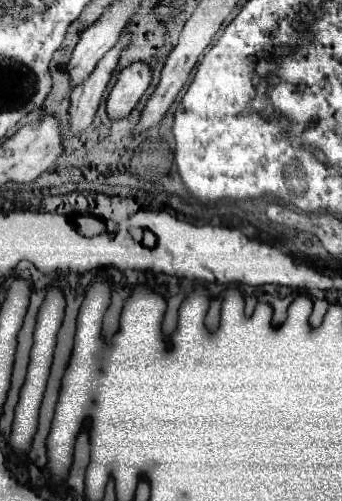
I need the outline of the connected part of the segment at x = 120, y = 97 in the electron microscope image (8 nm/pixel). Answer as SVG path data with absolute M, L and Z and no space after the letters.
M136 61L120 71L114 87L106 99L106 115L110 119L122 119L130 115L138 99L150 85L150 65Z

